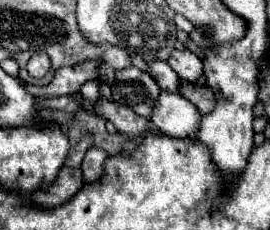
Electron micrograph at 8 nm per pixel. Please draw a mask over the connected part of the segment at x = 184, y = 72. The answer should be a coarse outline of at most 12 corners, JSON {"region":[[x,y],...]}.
{"region":[[173,51],[167,61],[185,81],[203,75],[201,59],[191,51]]}

